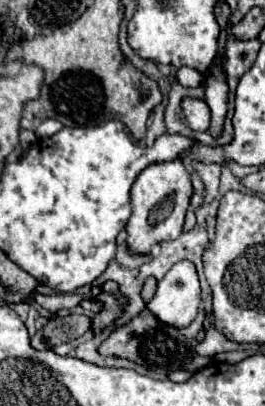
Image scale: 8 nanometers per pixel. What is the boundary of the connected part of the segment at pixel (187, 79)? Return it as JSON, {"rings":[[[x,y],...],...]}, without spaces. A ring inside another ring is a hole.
{"rings":[[[181,66],[179,70],[177,70],[177,82],[179,84],[183,84],[185,88],[197,88],[199,84],[201,84],[201,80],[203,80],[203,74],[199,72],[199,70],[195,70],[195,68],[189,68],[189,66]]]}

